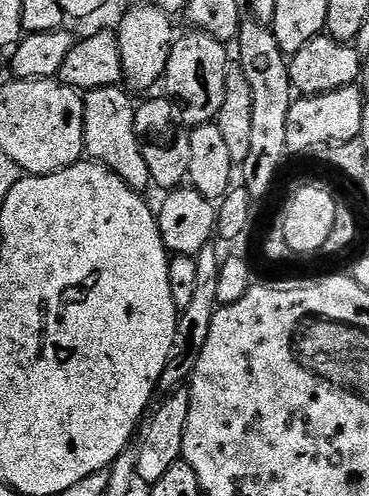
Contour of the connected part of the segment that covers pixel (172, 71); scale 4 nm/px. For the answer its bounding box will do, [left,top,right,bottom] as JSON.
[164,32,232,128]

